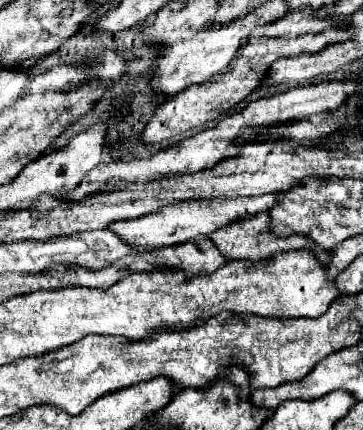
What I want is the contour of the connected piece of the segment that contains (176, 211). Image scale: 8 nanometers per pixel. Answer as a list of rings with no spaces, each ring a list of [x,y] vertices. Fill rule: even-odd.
[[[260,195],[260,197],[238,197],[228,201],[182,201],[174,205],[166,205],[154,213],[148,213],[146,217],[138,217],[134,221],[116,221],[114,225],[108,225],[114,235],[122,237],[122,241],[130,243],[132,247],[138,247],[142,251],[156,251],[170,245],[186,243],[198,235],[210,235],[216,229],[226,227],[228,223],[234,223],[242,219],[244,215],[256,215],[258,211],[268,211],[270,205],[274,205],[276,195]]]

